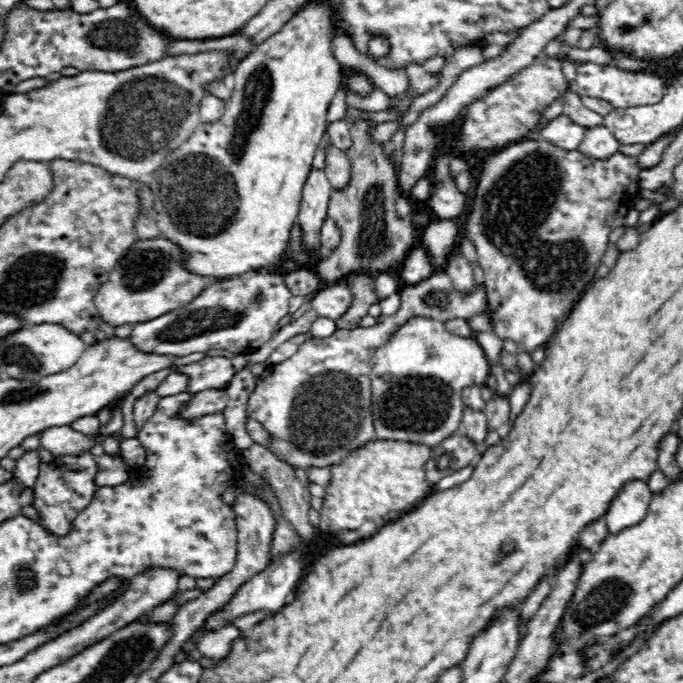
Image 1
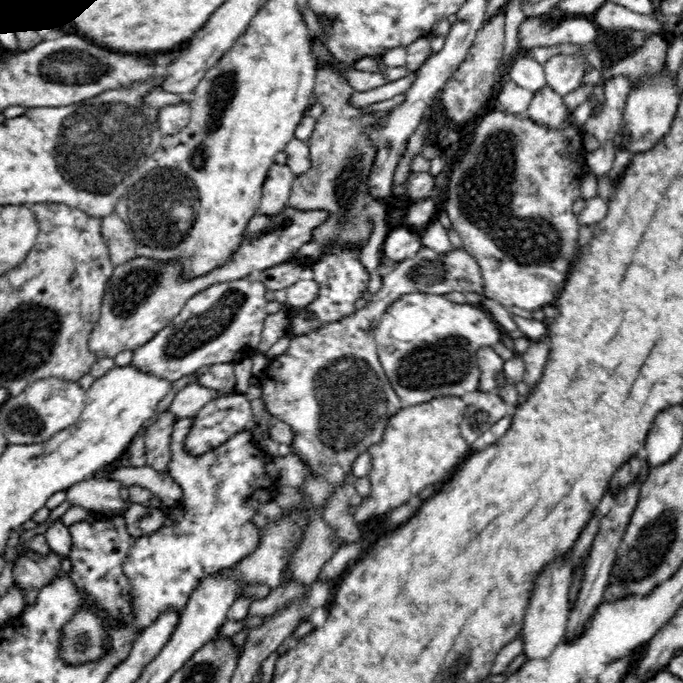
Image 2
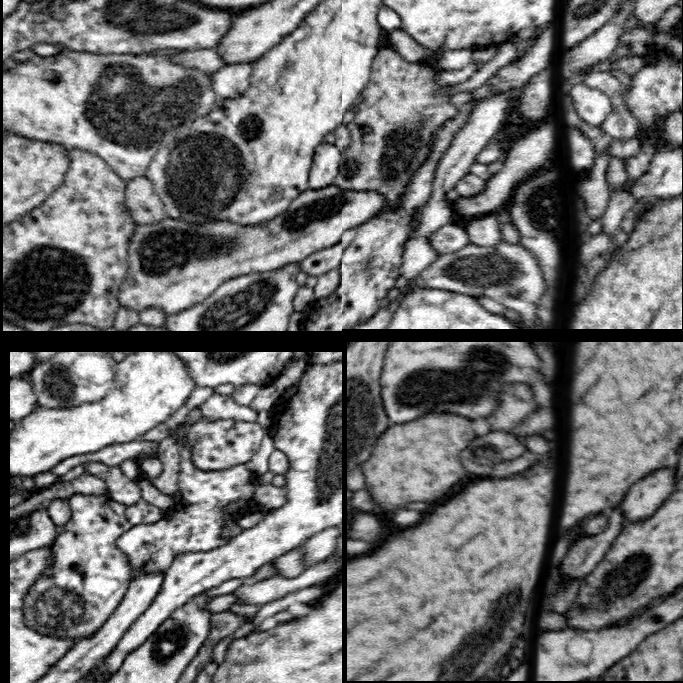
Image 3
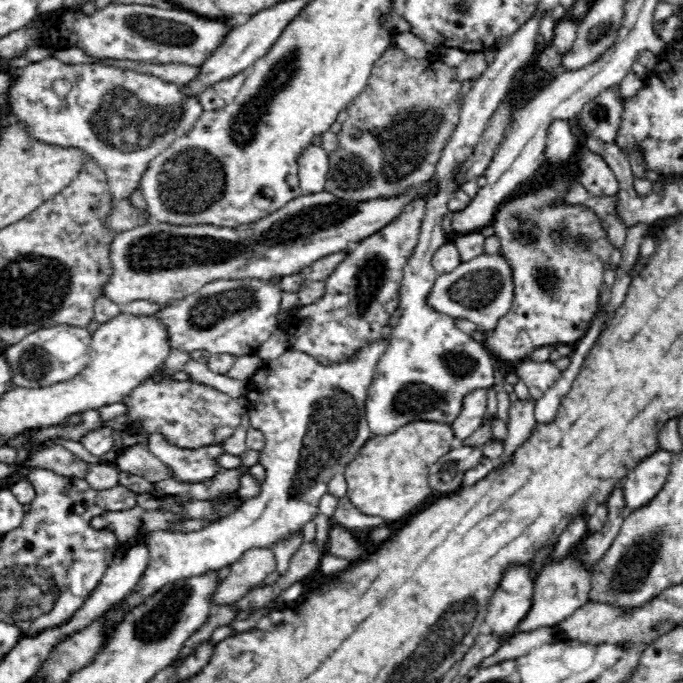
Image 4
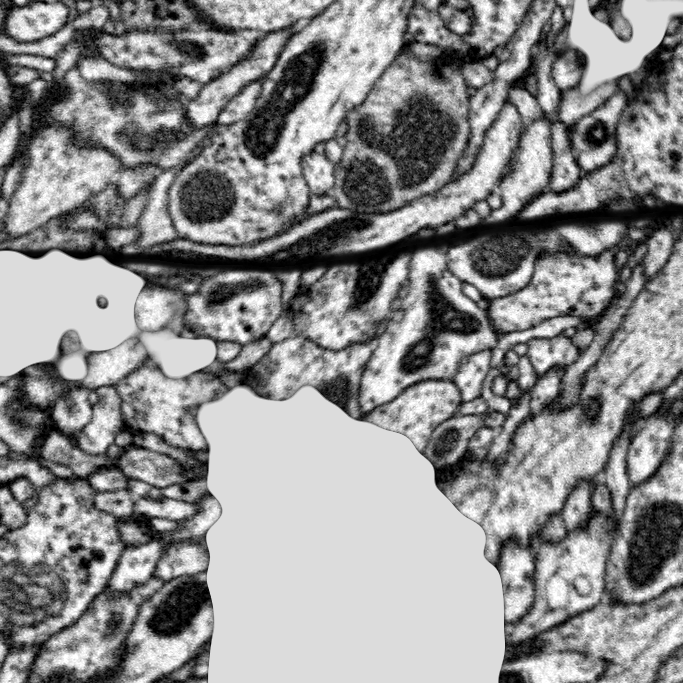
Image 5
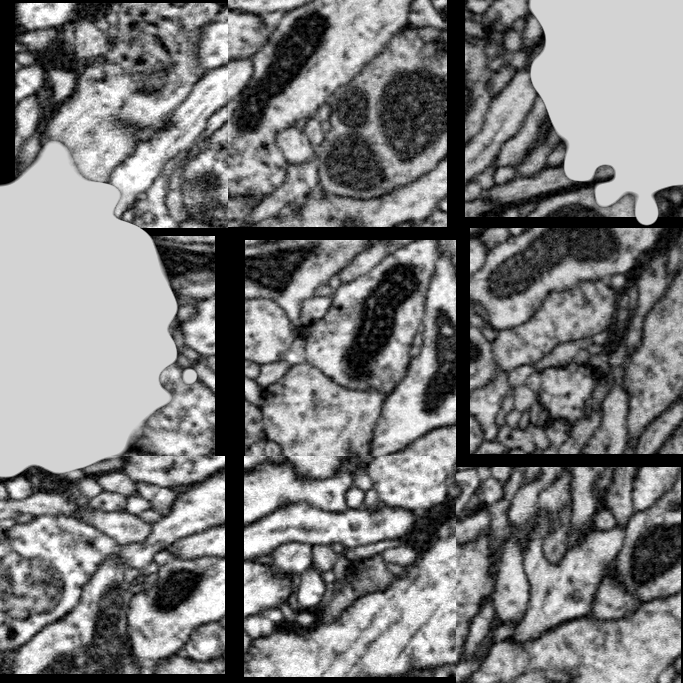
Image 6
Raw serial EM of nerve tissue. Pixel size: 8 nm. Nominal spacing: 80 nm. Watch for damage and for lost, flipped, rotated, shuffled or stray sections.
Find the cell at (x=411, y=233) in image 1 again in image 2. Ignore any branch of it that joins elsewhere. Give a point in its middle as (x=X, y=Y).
(x=342, y=147)

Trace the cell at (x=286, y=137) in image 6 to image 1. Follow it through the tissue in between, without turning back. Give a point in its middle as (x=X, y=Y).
(x=316, y=196)

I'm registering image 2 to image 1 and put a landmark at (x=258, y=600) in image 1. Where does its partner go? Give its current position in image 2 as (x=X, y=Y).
(x=293, y=618)

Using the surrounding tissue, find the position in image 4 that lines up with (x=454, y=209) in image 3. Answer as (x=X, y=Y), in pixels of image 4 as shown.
(x=445, y=227)

